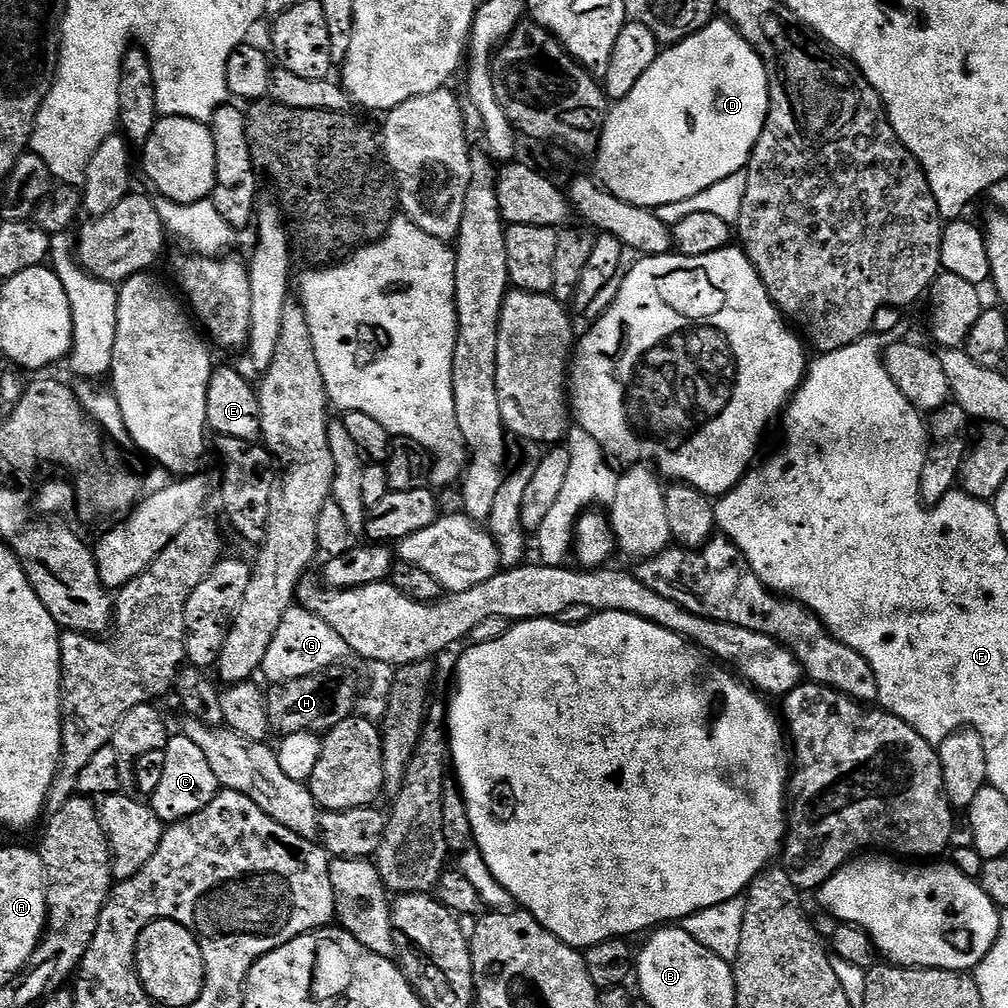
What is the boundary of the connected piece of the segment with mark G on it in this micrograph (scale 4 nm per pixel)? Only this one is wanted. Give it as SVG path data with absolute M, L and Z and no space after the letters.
M294 606L282 614L282 622L274 634L274 642L270 642L270 650L266 650L266 658L262 662L260 672L268 679L269 685L281 684L294 678L302 678L306 674L321 672L327 668L337 667L350 653L346 642L322 618L305 608Z

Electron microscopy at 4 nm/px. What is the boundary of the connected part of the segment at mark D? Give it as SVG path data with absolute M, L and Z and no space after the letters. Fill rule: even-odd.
M713 18L706 27L695 32L690 38L665 47L656 57L654 66L650 66L650 70L646 70L646 74L642 74L642 78L636 83L634 90L630 90L630 94L626 94L626 98L617 100L611 105L608 120L600 130L598 147L594 152L597 172L595 175L598 177L599 183L609 192L634 206L655 210L662 206L670 206L670 202L686 202L686 198L694 198L694 194L702 194L702 190L710 190L710 186L714 186L714 182L722 182L722 178L730 178L730 174L747 169L748 159L751 158L754 146L762 134L767 117L768 75L764 69L762 58L742 39L733 24L723 18Z

